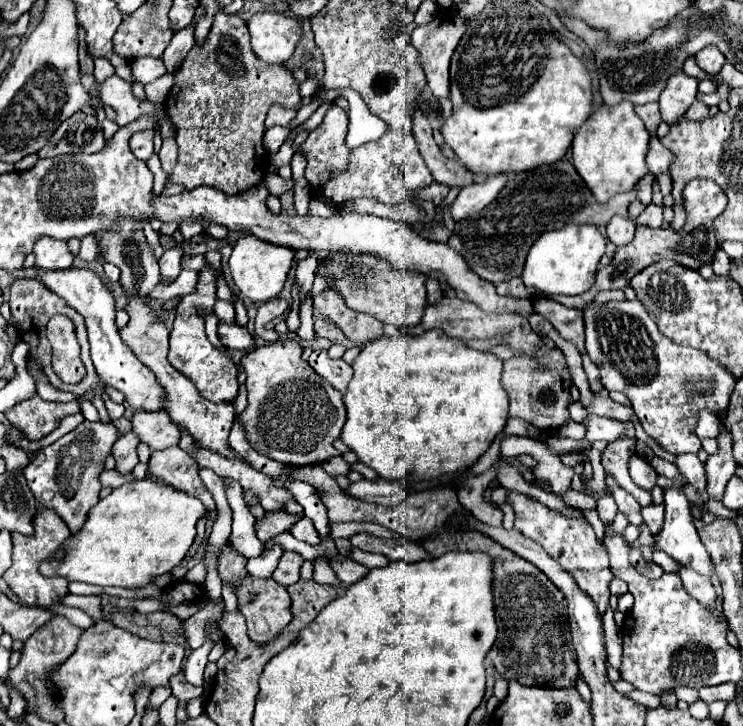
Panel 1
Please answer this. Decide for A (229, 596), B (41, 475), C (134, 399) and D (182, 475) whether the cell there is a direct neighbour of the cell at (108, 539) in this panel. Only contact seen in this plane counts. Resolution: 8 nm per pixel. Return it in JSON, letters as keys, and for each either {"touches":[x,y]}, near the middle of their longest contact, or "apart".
{"A":"apart","B":{"touches":[86,517]},"C":"apart","D":{"touches":[189,495]}}

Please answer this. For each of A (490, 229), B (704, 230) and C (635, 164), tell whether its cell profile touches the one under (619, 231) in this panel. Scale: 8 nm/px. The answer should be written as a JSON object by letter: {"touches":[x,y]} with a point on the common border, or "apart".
{"A":{"touches":[615,215]},"B":{"touches":[629,241]},"C":"apart"}

